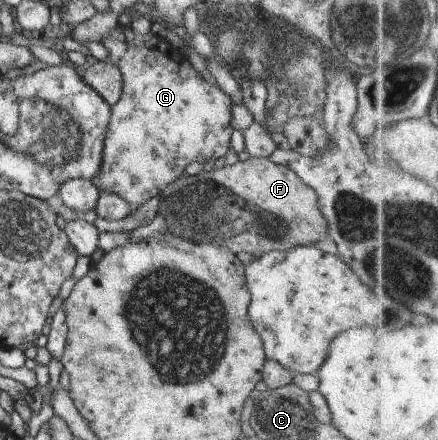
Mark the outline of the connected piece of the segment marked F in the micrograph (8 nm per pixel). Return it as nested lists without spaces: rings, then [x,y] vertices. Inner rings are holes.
[[[248,158],[231,166],[202,171],[186,177],[183,173],[160,193],[158,213],[165,219],[164,229],[194,243],[213,243],[227,247],[233,254],[245,251],[254,257],[269,251],[286,251],[298,246],[312,246],[327,234],[324,216],[320,213],[314,190],[291,169],[274,164],[268,158]]]

